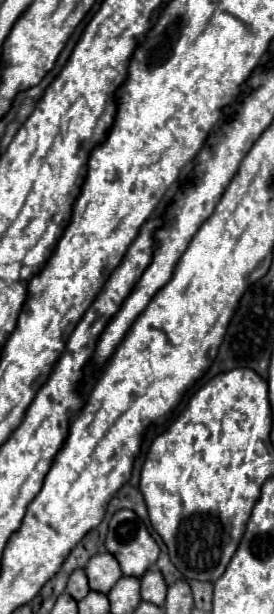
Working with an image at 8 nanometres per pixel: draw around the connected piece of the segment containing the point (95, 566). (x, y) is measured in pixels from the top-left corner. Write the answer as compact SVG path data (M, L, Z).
M110 553L94 555L88 561L84 571L86 571L86 577L88 577L90 589L96 591L96 593L104 593L104 595L122 577L122 569L120 569L118 561L114 561L114 557L110 557Z

